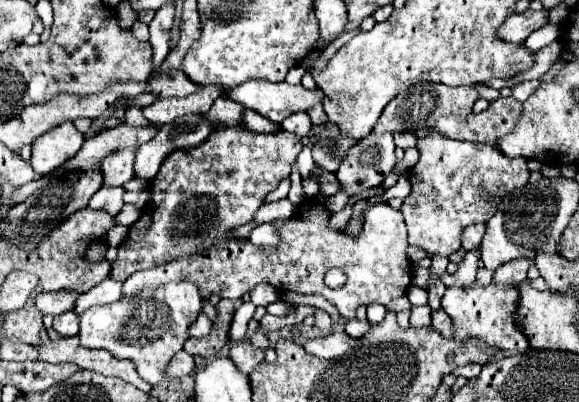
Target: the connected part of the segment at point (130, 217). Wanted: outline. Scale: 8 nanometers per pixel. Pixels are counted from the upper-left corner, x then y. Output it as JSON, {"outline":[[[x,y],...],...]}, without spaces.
{"outline":[[[123,205],[121,213],[115,217],[115,221],[121,225],[133,225],[139,219],[139,215],[141,215],[141,209],[137,205]]]}

